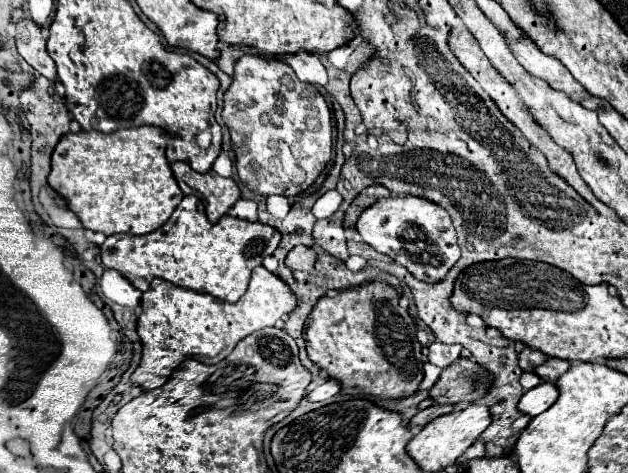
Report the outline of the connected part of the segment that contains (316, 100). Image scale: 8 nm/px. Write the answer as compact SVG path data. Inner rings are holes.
M242 55L238 59L232 85L224 93L222 119L232 137L238 177L252 193L260 193L264 197L294 197L306 191L318 179L332 157L332 119L326 99L318 93L314 85L298 81L296 73L286 63L274 57Z

